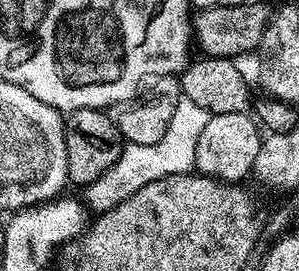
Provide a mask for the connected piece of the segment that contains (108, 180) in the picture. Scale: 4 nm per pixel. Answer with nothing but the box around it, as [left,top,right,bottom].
[82,95,209,215]

